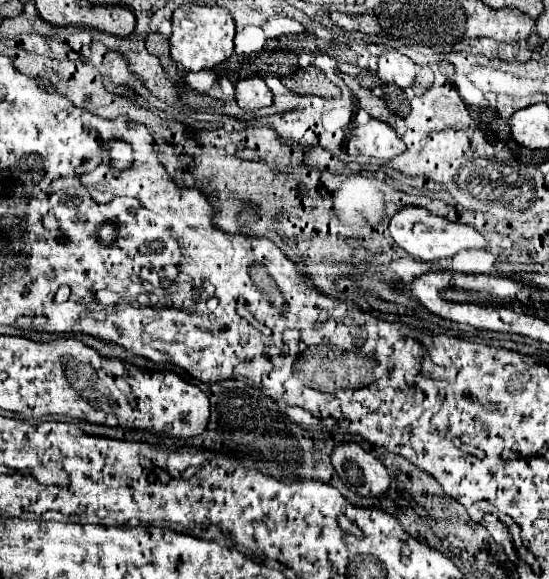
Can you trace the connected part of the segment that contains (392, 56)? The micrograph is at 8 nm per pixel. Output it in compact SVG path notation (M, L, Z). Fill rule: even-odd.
M385 51L379 57L379 77L385 83L407 87L415 79L415 63L397 51Z

